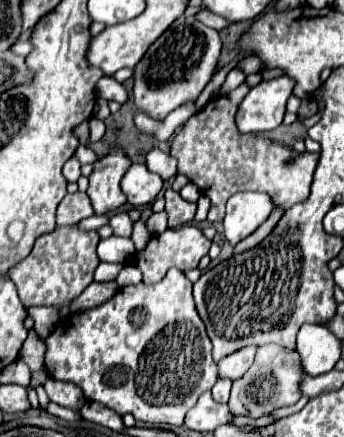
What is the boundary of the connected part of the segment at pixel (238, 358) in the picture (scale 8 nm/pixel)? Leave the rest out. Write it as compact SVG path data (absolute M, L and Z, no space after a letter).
M248 345L244 349L238 349L236 353L230 353L228 357L224 357L220 363L218 363L218 371L220 371L220 377L228 377L228 379L238 379L242 377L252 361L254 361L254 355L256 355L256 345Z

